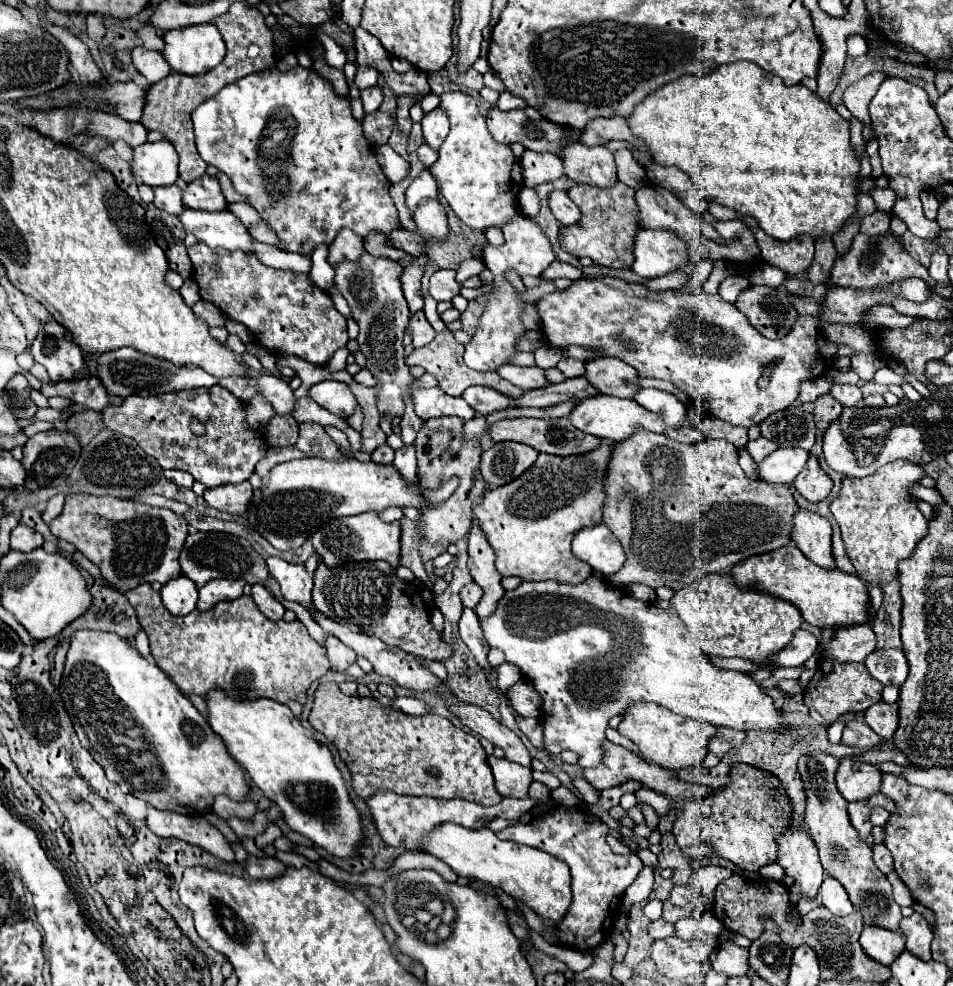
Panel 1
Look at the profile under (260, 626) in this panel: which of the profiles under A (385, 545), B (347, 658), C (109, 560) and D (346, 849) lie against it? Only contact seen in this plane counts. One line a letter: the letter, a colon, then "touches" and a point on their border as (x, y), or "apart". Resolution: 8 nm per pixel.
A: apart
B: touches (327, 657)
C: touches (137, 585)
D: touches (243, 699)

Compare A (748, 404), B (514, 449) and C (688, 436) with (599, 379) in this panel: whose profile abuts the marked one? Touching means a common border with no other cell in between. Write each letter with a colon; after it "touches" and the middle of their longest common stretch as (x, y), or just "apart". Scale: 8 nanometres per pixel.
A: touches (622, 360)
B: apart
C: apart

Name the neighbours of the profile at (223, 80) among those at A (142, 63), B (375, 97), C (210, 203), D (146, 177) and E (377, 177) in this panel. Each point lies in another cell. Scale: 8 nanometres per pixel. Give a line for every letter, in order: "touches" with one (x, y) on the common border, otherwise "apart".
A: touches (161, 80)
B: apart
C: touches (196, 177)
D: touches (176, 152)
E: touches (212, 97)

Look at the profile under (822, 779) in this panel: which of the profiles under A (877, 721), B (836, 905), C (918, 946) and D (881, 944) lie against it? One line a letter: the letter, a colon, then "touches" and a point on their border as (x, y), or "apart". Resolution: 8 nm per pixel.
A: apart
B: touches (843, 889)
C: touches (899, 926)
D: touches (883, 927)

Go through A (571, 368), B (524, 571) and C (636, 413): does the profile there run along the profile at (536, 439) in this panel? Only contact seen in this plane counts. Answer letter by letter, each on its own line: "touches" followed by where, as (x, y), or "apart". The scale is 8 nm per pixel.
A: apart
B: touches (571, 454)
C: touches (584, 431)

